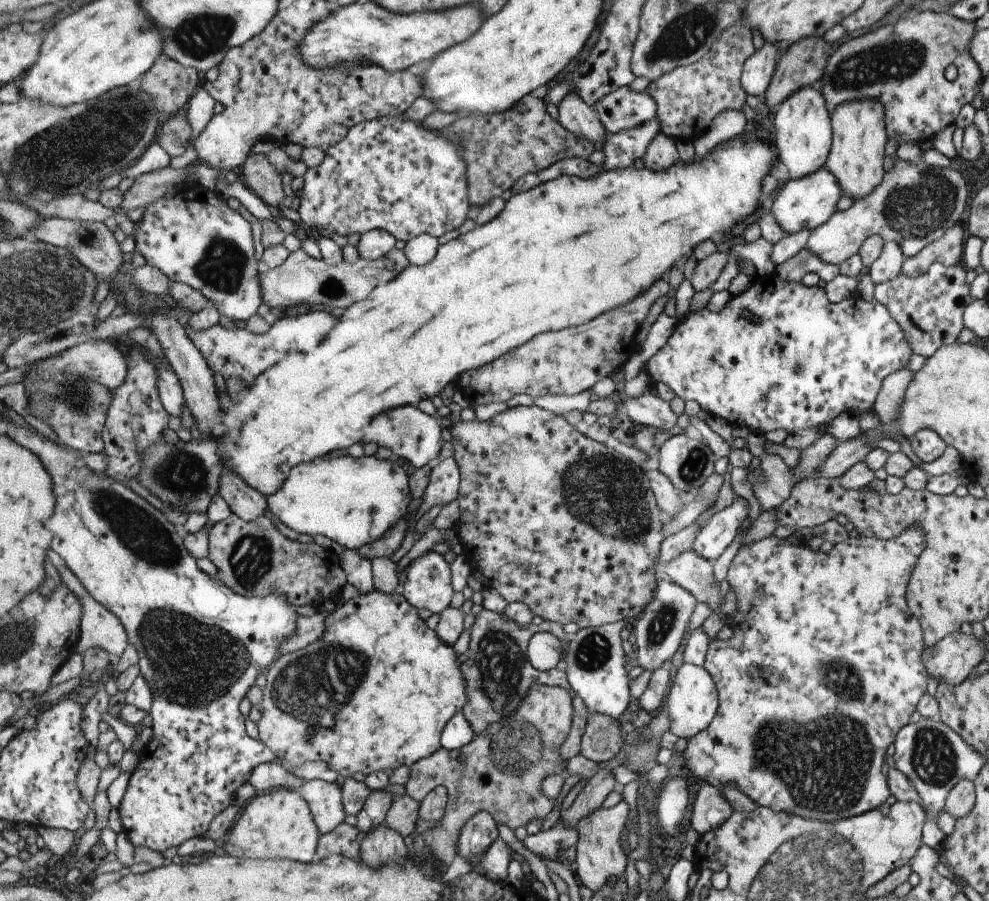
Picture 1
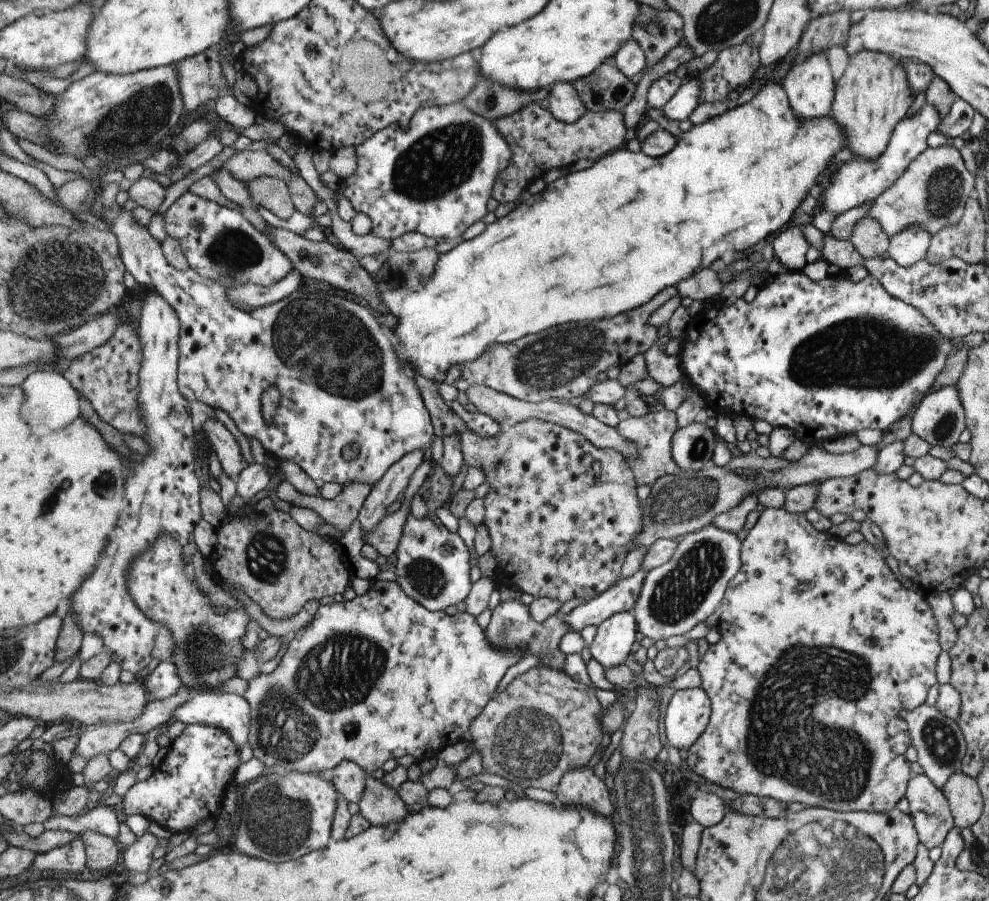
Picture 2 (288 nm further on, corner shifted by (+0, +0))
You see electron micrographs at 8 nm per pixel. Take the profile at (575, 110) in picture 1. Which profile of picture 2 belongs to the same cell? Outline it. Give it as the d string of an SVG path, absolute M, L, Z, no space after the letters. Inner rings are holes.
M559 82L559 84L551 86L547 98L549 98L549 106L551 106L553 114L565 124L577 122L587 112L581 96L575 94L573 84L569 84L569 82Z

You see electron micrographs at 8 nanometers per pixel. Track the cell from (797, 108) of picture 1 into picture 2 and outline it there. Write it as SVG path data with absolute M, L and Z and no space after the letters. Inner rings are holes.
M817 52L809 58L799 58L795 66L789 68L787 76L783 78L783 90L789 98L789 106L799 120L811 120L811 118L825 118L827 112L833 106L835 98L835 84L831 78L831 70L825 58L827 52Z

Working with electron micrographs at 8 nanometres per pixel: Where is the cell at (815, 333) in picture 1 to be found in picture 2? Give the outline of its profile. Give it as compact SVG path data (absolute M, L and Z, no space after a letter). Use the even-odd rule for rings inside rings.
M785 272L775 276L773 282L757 286L757 296L749 304L741 298L733 302L731 306L717 304L715 308L707 308L699 314L693 314L679 344L681 344L681 350L677 358L679 358L681 372L685 374L693 390L703 394L707 408L711 408L717 414L733 414L735 418L737 416L747 416L751 420L759 418L769 422L773 428L789 428L793 430L795 440L803 440L807 446L829 442L829 438L835 438L835 436L845 436L845 434L855 436L859 430L881 430L885 434L893 424L897 424L899 420L915 412L915 406L931 390L933 382L937 380L937 376L941 374L945 366L945 360L953 352L951 350L953 342L949 336L945 338L933 326L933 322L927 320L927 316L923 316L919 308L899 298L893 298L889 292L885 292L875 276L865 276L859 282L851 282L845 274L839 274L839 276L827 274L819 282L813 282L803 272Z

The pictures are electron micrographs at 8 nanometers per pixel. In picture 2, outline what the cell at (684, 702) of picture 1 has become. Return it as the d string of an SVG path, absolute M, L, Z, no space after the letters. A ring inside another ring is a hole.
M703 688L677 690L663 714L663 732L669 746L689 750L689 746L705 732L711 716L711 700Z

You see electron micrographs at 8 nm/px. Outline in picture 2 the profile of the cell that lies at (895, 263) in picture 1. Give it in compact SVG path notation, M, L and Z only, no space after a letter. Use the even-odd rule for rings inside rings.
M909 226L891 238L887 254L899 266L909 268L925 258L929 244L931 244L931 234L923 226Z

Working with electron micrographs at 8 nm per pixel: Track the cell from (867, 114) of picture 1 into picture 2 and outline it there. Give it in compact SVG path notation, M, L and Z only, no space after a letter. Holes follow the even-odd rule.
M859 52L849 56L849 64L835 84L831 116L847 134L845 148L855 156L871 162L885 152L891 132L895 130L897 122L905 118L905 112L913 100L915 96L909 90L905 68L897 58L883 52Z

